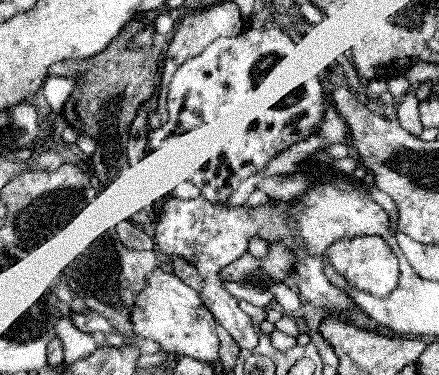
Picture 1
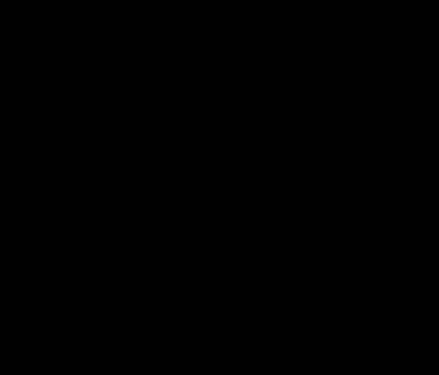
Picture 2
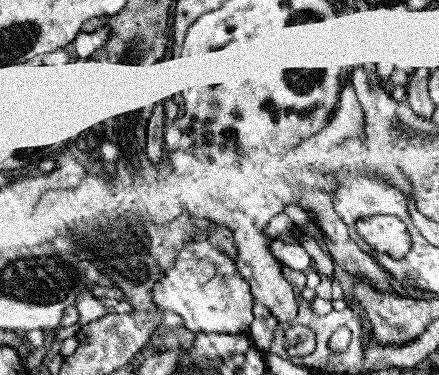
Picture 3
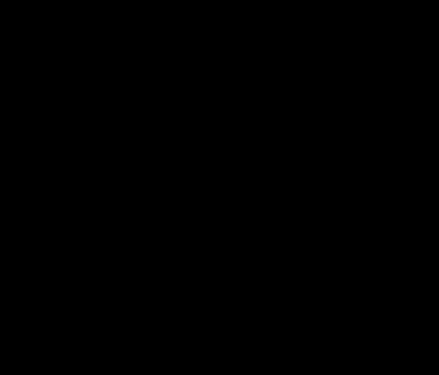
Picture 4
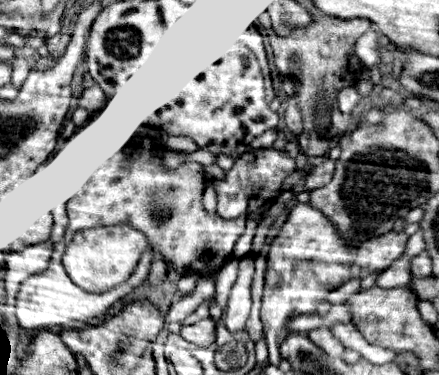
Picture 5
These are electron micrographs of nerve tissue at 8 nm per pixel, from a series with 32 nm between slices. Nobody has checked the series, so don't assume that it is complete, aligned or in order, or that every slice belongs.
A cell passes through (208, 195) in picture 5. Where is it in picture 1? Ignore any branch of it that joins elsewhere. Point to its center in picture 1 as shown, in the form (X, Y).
(258, 248)

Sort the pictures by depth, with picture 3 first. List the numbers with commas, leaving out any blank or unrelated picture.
3, 1, 5

